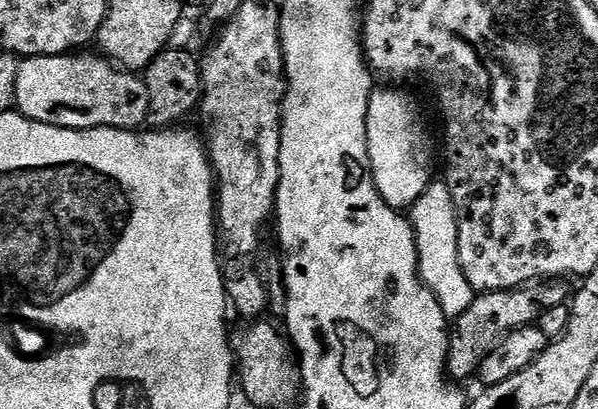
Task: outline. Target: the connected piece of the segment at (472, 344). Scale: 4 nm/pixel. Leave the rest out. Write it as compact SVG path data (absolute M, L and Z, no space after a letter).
M546 279L541 283L524 285L521 289L505 289L474 296L468 311L464 311L464 315L460 315L450 329L450 358L446 361L449 376L458 383L463 383L462 381L468 380L469 377L473 378L484 363L484 359L501 343L503 337L507 337L512 331L537 323L552 307L567 304L566 285L567 282L562 279Z

